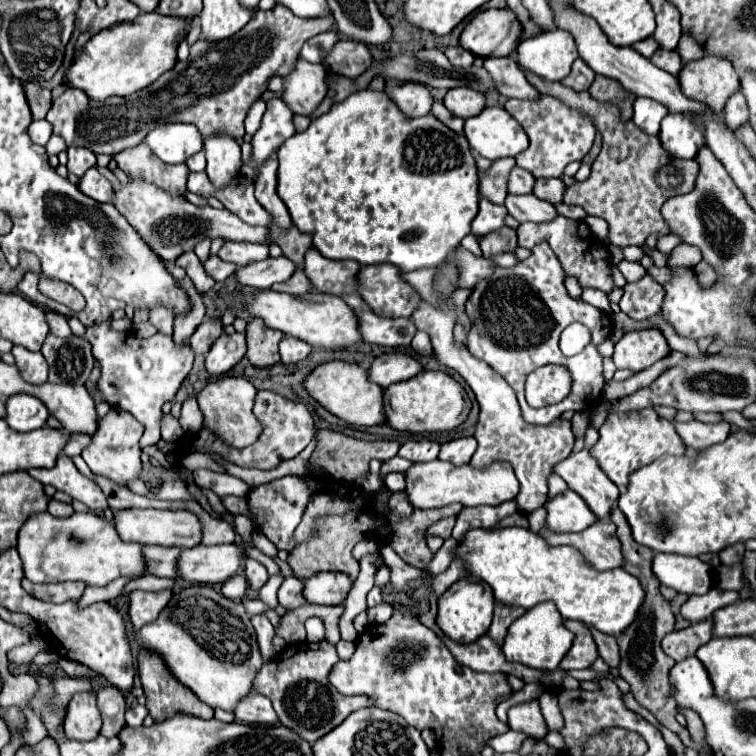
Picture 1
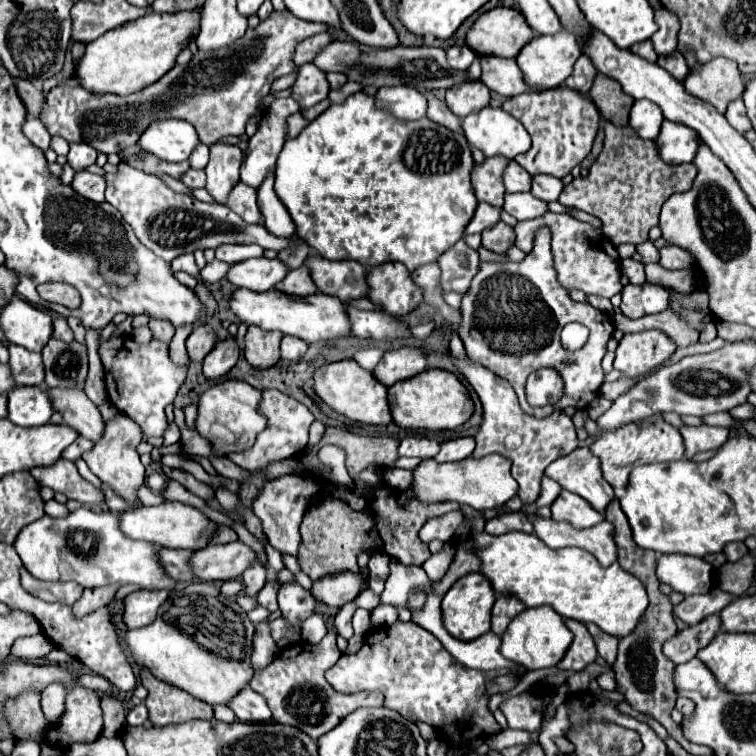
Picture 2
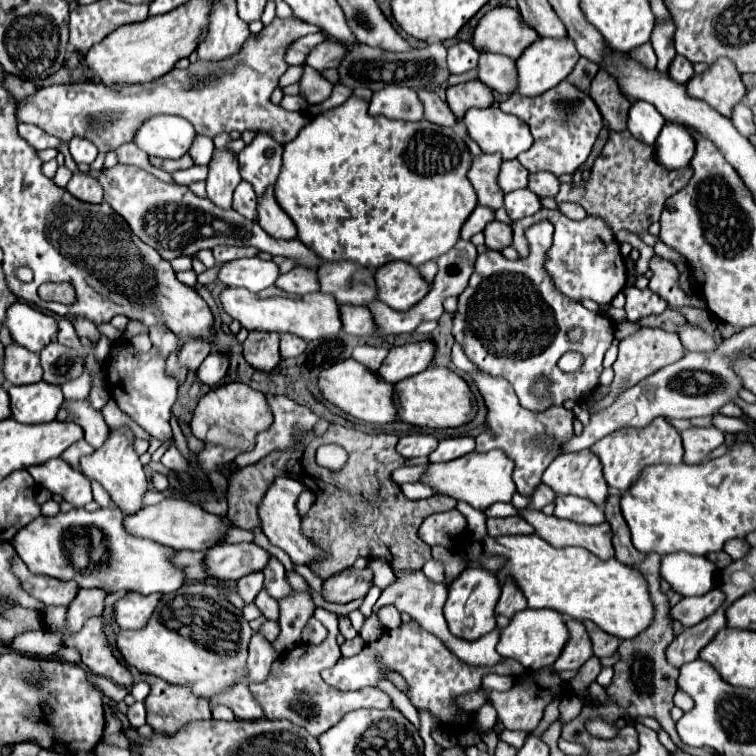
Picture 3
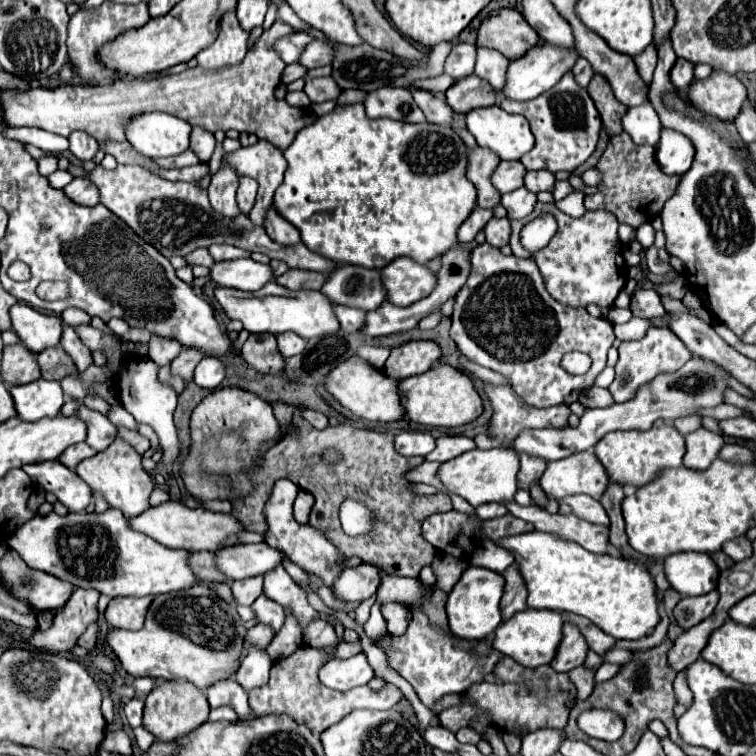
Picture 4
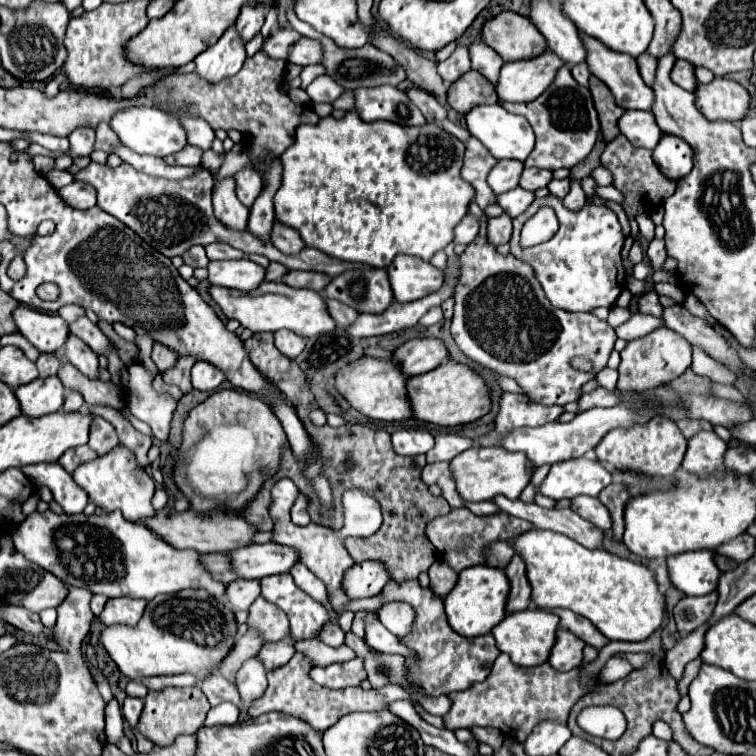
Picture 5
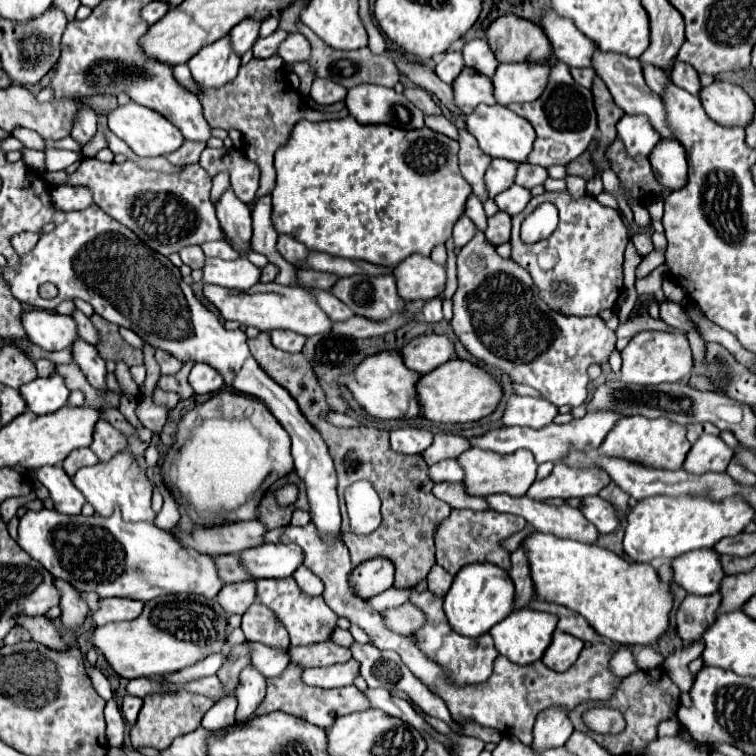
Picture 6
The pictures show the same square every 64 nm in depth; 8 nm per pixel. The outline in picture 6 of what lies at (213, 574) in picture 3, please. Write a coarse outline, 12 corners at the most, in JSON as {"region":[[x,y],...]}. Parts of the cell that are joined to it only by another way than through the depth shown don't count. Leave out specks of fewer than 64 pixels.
{"region":[[296,544],[240,552],[254,578],[286,578],[302,564]]}

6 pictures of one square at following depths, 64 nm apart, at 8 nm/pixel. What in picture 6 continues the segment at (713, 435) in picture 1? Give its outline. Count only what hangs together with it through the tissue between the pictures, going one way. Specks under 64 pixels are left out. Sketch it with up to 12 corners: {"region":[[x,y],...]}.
{"region":[[704,434],[692,444],[682,468],[724,472],[734,450],[720,436]]}

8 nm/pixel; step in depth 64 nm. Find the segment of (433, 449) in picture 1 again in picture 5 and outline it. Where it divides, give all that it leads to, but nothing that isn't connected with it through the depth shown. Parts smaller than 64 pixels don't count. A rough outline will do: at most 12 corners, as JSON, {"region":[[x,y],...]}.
{"region":[[398,430],[392,446],[402,456],[426,454],[434,436],[426,430]]}

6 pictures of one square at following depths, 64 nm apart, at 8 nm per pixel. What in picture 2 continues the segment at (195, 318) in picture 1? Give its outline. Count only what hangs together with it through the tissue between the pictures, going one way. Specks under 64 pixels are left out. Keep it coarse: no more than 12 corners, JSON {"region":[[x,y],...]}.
{"region":[[176,328],[170,356],[176,364],[188,366],[186,338],[192,328]]}

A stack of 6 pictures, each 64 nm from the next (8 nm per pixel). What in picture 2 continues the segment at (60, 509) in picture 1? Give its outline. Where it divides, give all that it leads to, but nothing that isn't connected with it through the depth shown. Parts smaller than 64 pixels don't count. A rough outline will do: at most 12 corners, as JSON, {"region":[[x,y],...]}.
{"region":[[55,499],[45,502],[45,514],[53,518],[69,514],[66,505]]}

